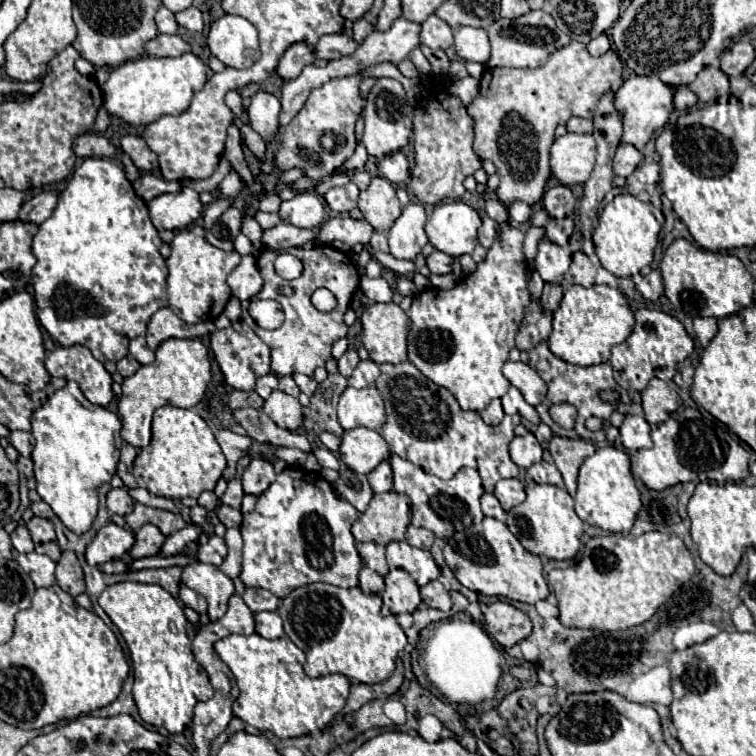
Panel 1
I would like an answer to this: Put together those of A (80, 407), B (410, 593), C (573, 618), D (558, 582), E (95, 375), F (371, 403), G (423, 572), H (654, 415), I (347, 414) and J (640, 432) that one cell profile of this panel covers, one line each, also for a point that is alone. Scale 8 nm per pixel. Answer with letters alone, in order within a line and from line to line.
A
B
C D
E
F I
G
H
J

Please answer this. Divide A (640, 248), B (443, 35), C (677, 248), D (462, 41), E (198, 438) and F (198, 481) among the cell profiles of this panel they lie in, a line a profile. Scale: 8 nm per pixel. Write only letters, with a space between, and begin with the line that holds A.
A
B
C
D
E F

